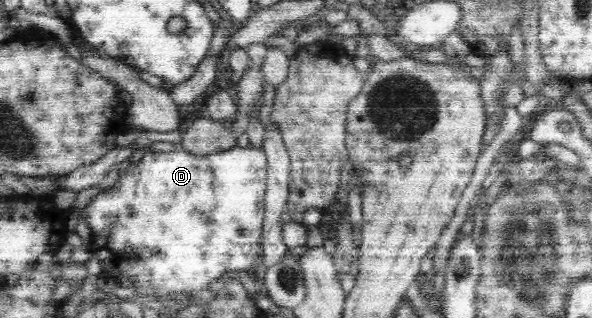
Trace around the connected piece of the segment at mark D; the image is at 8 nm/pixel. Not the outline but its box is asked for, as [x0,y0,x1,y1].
[70,145,267,297]

